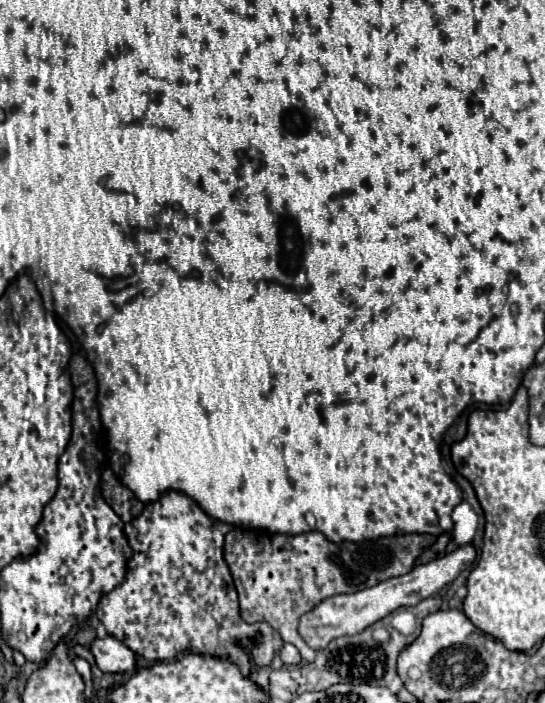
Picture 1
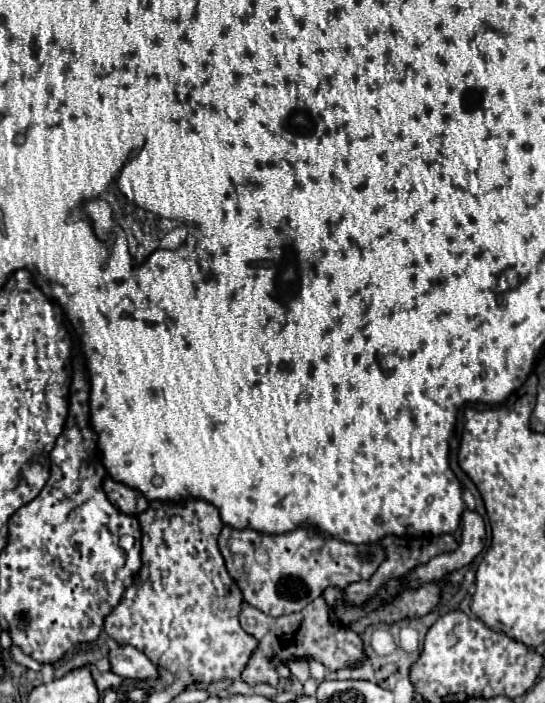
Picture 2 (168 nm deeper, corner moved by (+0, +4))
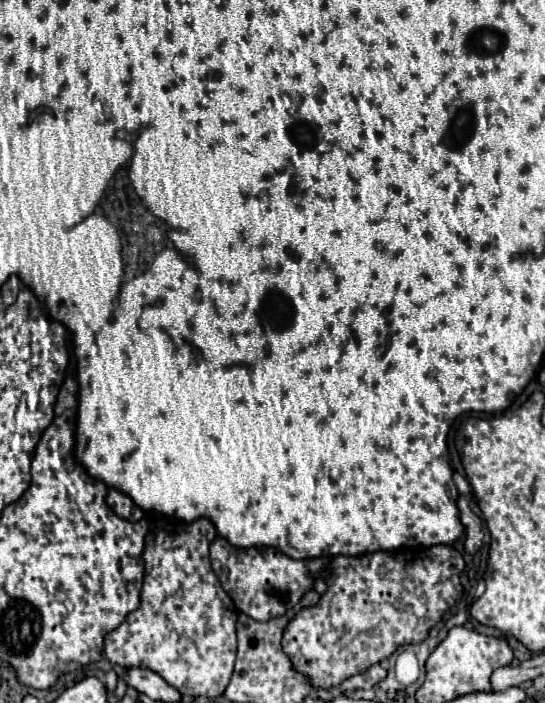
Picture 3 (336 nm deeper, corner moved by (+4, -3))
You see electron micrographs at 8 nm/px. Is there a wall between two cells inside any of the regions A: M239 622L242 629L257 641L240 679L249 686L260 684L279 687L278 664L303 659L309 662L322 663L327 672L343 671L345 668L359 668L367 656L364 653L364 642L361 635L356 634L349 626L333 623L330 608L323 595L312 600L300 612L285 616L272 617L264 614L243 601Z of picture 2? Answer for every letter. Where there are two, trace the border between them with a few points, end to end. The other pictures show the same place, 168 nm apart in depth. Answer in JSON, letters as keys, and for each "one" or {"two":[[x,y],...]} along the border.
{"A":"one"}

